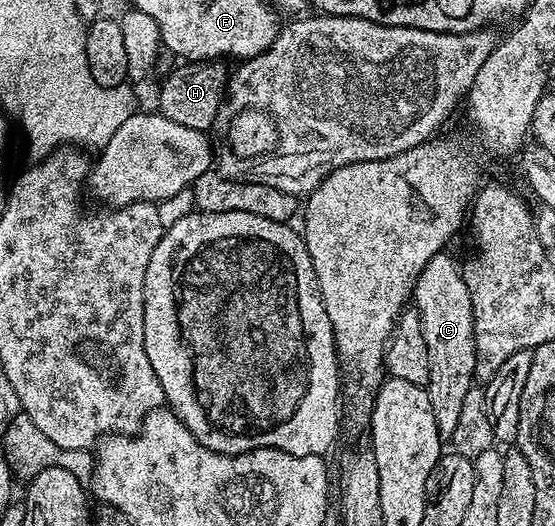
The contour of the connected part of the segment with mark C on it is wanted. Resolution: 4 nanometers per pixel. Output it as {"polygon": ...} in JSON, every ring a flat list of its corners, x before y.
{"polygon":[[444,251,427,263,416,281,411,296,414,308,423,321,423,337,431,362,431,377,426,391,431,397,435,421,443,437,452,436,459,421,460,408,467,393,474,386,477,368,477,350,474,347,474,317,470,291,463,281,460,266]]}

